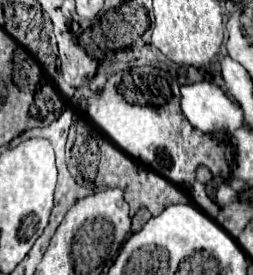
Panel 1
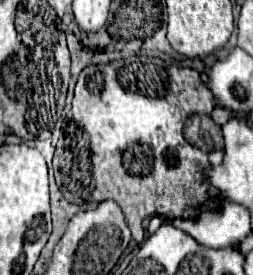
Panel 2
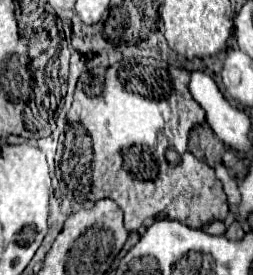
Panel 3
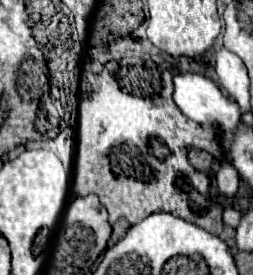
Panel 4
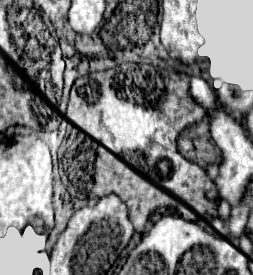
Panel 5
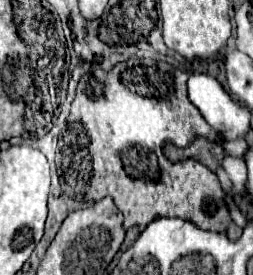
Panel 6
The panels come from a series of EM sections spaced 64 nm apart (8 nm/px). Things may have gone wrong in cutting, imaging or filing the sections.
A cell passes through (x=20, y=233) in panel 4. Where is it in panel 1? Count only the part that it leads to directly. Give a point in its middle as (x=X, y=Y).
(x=19, y=193)

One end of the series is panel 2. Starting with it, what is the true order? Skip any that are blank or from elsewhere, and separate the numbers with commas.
2, 5, 3, 6, 4, 1

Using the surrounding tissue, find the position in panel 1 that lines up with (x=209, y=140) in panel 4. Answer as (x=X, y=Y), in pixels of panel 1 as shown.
(x=213, y=149)

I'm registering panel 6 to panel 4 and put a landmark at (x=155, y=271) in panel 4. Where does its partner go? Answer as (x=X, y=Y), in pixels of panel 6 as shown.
(x=164, y=272)

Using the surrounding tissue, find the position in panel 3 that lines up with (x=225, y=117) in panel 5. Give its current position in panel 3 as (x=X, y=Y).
(x=229, y=112)

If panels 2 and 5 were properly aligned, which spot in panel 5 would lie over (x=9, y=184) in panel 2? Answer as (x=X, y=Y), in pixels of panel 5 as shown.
(x=14, y=178)

